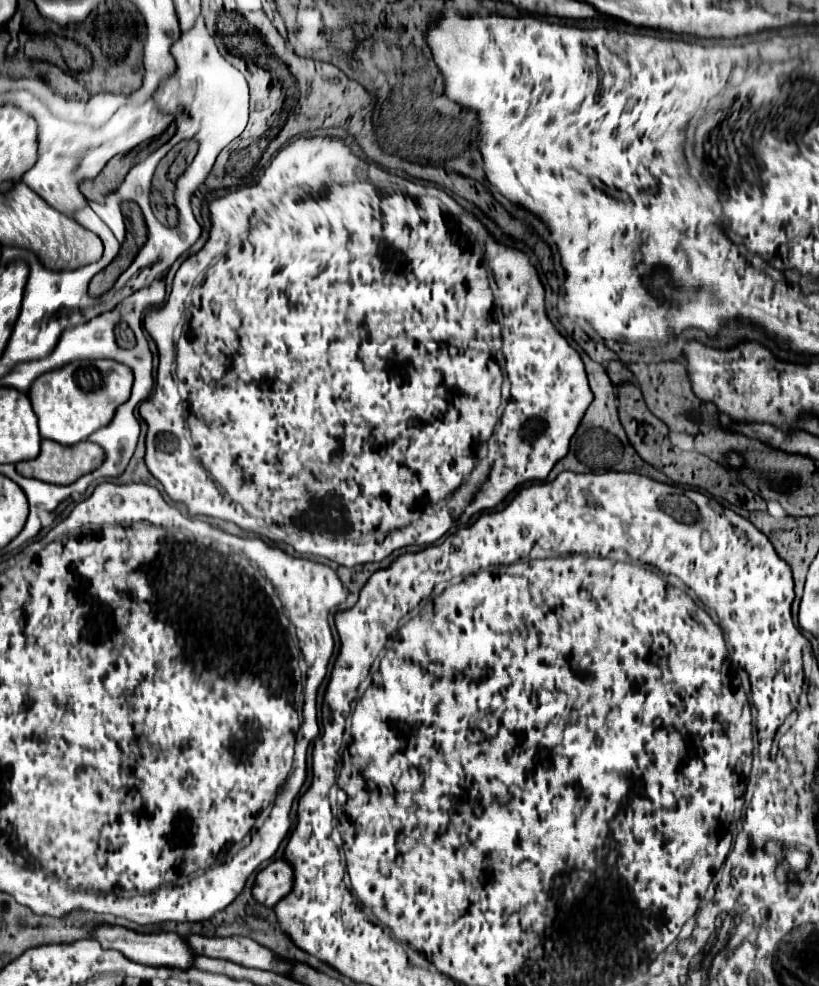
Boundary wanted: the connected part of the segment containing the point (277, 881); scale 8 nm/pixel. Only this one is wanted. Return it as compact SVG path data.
M279 858L257 874L251 892L259 904L273 908L283 896L291 892L291 886L293 886L293 870L283 858Z

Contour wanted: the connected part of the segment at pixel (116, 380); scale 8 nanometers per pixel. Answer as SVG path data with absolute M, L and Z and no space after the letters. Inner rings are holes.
M77 360L39 376L29 388L29 400L39 418L41 438L73 446L107 426L125 400L129 400L133 372L115 360Z

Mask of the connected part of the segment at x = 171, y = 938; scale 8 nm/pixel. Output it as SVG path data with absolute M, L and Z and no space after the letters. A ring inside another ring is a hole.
M99 924L91 930L89 934L91 938L95 938L103 948L109 950L117 950L123 956L127 956L133 962L139 964L149 964L149 966L177 966L177 968L191 968L193 966L193 952L189 950L189 946L185 944L185 940L177 934L169 934L169 932L151 932L151 934L141 934L135 930L129 930L125 926L111 926L111 924Z

